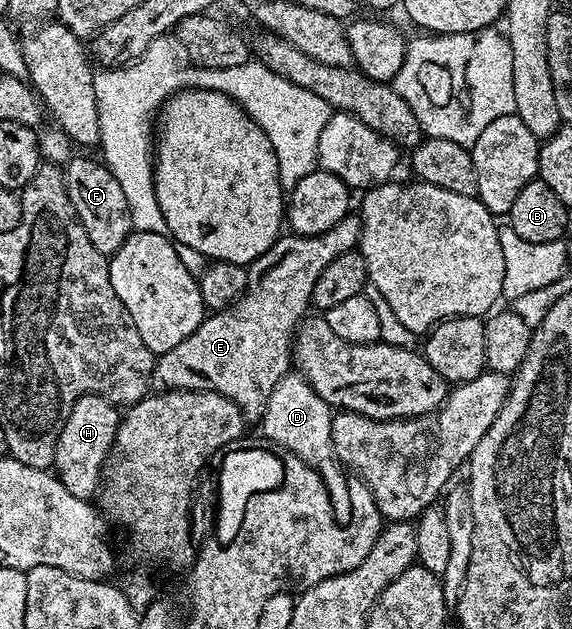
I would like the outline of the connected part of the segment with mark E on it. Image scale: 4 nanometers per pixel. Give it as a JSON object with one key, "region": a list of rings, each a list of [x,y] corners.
{"region":[[[348,215],[341,219],[341,223],[329,227],[329,231],[321,235],[280,236],[279,240],[269,247],[269,251],[265,251],[256,261],[251,262],[247,269],[245,291],[232,305],[204,316],[197,331],[193,331],[189,339],[181,339],[181,343],[177,343],[173,351],[158,354],[155,369],[151,372],[150,384],[155,385],[154,388],[159,391],[184,389],[202,393],[220,393],[242,409],[248,422],[258,422],[269,403],[269,395],[273,395],[273,387],[277,387],[279,380],[289,372],[289,366],[293,361],[293,338],[300,322],[308,316],[313,287],[317,287],[321,271],[325,271],[329,263],[338,261],[341,255],[352,252],[358,246],[360,232],[358,216]]]}

